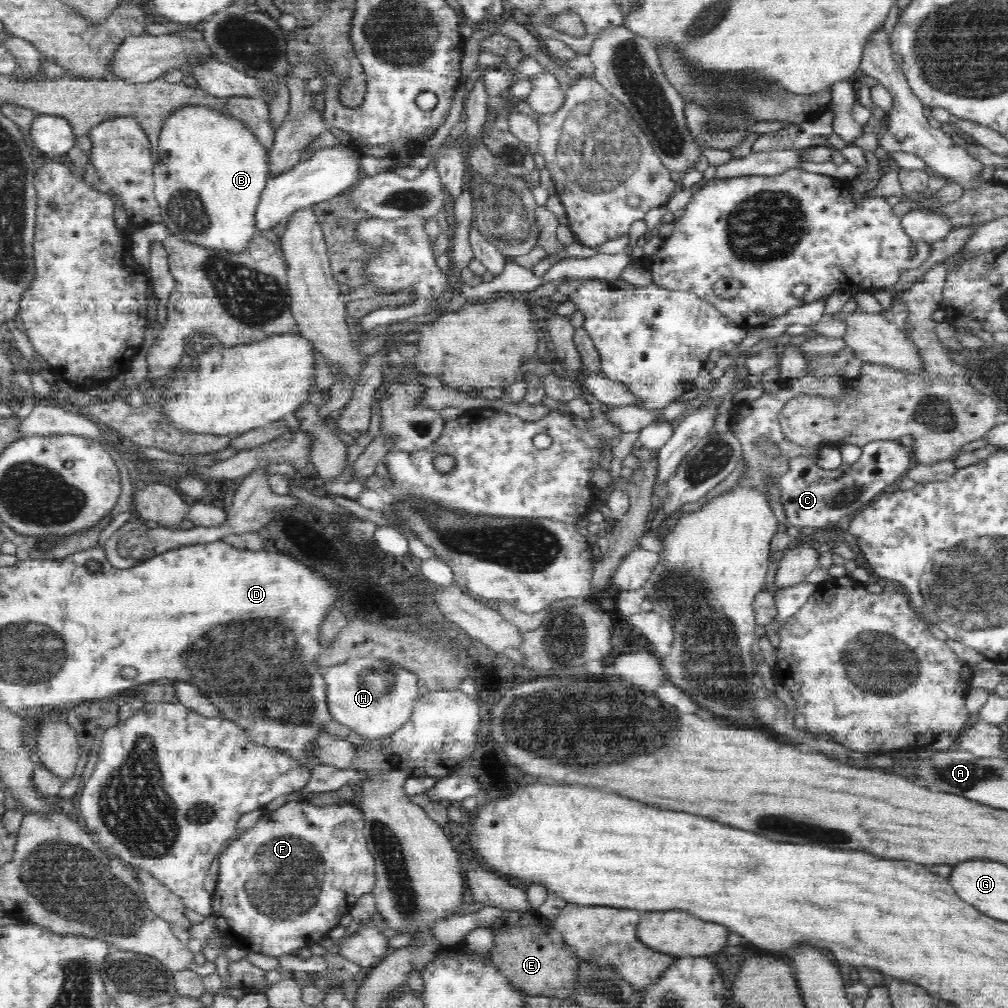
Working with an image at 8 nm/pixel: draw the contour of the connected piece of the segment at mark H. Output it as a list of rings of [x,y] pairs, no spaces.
[[[358,656],[348,658],[340,665],[329,666],[322,672],[326,679],[331,717],[364,739],[386,738],[410,721],[420,691],[417,676],[404,666],[370,656]]]

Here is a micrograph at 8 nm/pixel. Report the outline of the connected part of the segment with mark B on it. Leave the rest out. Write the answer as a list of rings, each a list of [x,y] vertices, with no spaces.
[[[184,105],[165,120],[159,134],[161,160],[154,164],[154,194],[162,209],[162,222],[172,236],[203,249],[242,254],[258,235],[256,209],[267,182],[267,152],[242,121],[227,112],[220,113],[202,105]]]

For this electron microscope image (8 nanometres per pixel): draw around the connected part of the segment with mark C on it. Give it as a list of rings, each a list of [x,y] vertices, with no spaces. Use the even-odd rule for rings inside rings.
[[[899,440],[867,442],[862,446],[862,456],[854,464],[839,466],[834,470],[818,468],[812,464],[812,456],[798,456],[784,462],[783,476],[778,478],[780,502],[782,502],[788,526],[829,529],[848,514],[866,508],[886,486],[894,484],[902,474],[914,465],[911,449]]]

